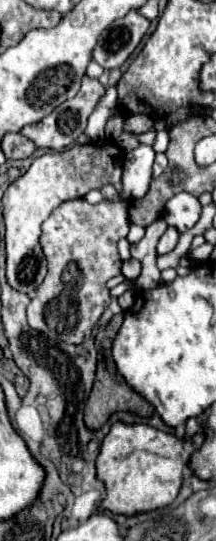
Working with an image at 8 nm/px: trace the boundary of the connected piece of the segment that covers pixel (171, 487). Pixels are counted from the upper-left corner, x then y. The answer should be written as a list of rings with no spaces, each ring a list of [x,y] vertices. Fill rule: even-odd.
[[[115,423],[103,439],[95,463],[97,479],[105,485],[105,499],[101,501],[99,511],[133,517],[137,513],[167,507],[181,489],[181,473],[191,453],[193,445],[189,439],[177,439],[175,435],[167,435],[149,425]]]

